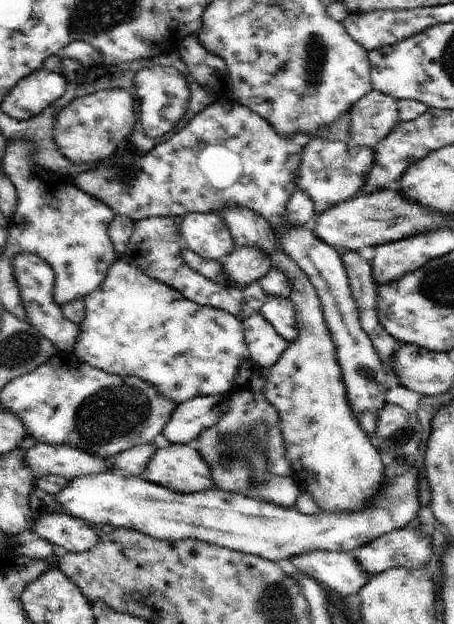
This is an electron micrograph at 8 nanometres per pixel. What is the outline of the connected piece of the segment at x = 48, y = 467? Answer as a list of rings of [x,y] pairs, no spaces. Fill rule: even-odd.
[[[37,443],[23,456],[25,465],[36,478],[45,474],[66,477],[70,481],[87,474],[107,472],[107,459],[101,459],[71,446]]]

